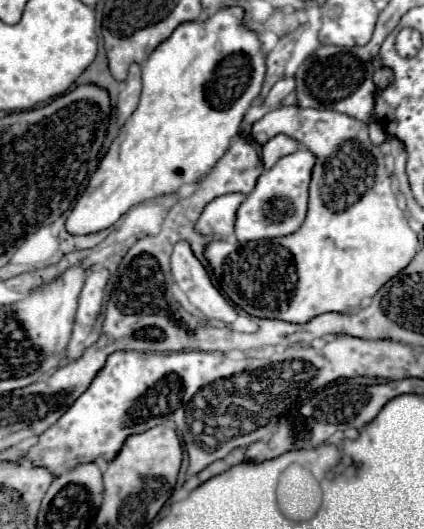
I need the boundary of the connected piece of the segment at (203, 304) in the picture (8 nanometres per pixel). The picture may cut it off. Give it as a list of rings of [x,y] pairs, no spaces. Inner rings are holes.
[[[180,241],[178,245],[173,247],[170,255],[170,273],[166,277],[166,289],[170,289],[174,301],[178,301],[180,307],[186,313],[190,313],[196,319],[208,321],[212,327],[247,333],[256,331],[256,317],[248,315],[240,307],[226,301],[220,290],[212,285],[206,267],[194,257],[194,253],[192,253],[192,249],[190,249],[190,245],[186,241]],[[232,307],[234,307],[235,311]]]

